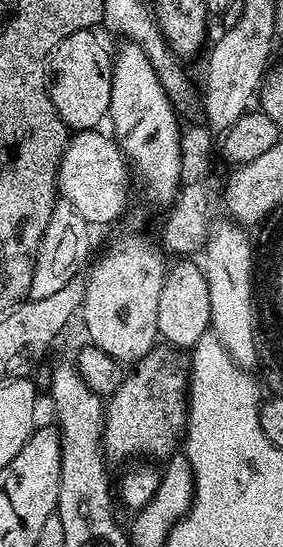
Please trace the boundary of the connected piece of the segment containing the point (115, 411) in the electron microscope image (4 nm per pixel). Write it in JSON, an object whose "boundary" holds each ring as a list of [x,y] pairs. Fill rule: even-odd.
{"boundary":[[[167,344],[157,345],[155,348],[147,351],[143,358],[135,359],[133,370],[129,369],[125,373],[122,384],[114,393],[107,399],[104,408],[104,458],[109,463],[112,462],[124,462],[127,458],[140,458],[144,460],[150,460],[146,458],[160,458],[159,460],[167,460],[177,453],[178,447],[181,445],[184,437],[184,432],[188,424],[188,379],[190,377],[190,358],[183,349],[173,348]]]}

